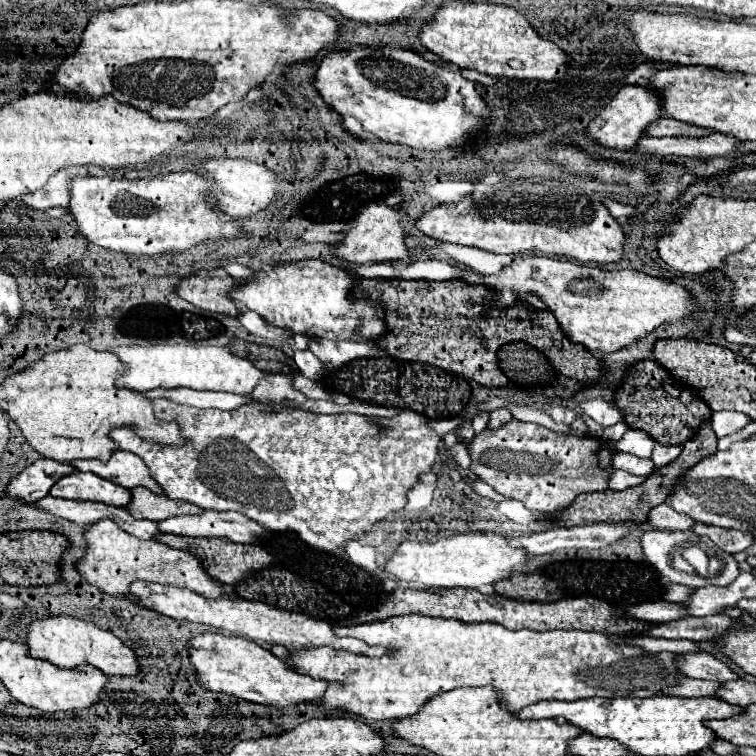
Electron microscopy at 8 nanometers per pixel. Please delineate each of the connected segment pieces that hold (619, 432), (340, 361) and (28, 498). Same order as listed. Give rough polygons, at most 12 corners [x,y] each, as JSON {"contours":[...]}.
{"contours":[[[627,424],[603,428],[603,438],[616,442],[627,432]],[[309,340],[309,350],[327,366],[381,354],[373,342]],[[41,458],[11,480],[9,496],[35,502],[71,464]]]}

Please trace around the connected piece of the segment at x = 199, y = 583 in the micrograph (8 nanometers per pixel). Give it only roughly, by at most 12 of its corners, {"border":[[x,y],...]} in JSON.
{"border":[[105,518],[77,570],[109,596],[131,582],[239,598],[193,554],[139,540]]}

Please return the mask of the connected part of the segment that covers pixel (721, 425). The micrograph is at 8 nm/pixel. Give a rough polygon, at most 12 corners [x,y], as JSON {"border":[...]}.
{"border":[[713,412],[717,438],[737,432],[751,422],[745,414]]}

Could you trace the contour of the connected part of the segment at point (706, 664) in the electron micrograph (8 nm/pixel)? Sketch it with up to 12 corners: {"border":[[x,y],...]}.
{"border":[[707,652],[683,654],[675,662],[687,678],[729,682],[739,674]]}

